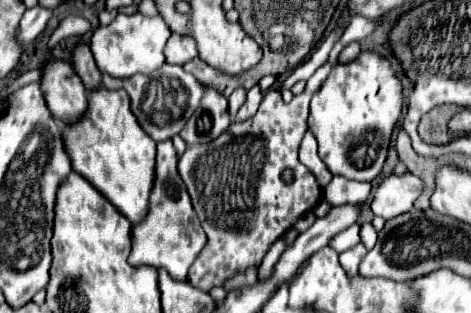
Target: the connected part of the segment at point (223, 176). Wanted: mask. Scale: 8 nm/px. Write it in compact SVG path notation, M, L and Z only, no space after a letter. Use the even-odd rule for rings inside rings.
M353 17L343 37L333 45L329 61L307 79L301 95L295 95L293 101L285 105L279 89L269 89L255 117L243 123L233 123L231 129L221 133L209 145L187 147L181 155L179 175L189 191L201 227L209 237L203 253L195 259L195 265L191 265L189 281L195 287L209 291L213 287L221 287L235 273L257 267L269 247L287 233L303 213L317 207L321 199L321 185L297 159L297 149L307 131L307 105L317 85L325 81L331 65L337 61L339 51L347 43L361 41L371 35L377 25L377 21ZM285 169L295 171L293 183L285 183L281 179Z

